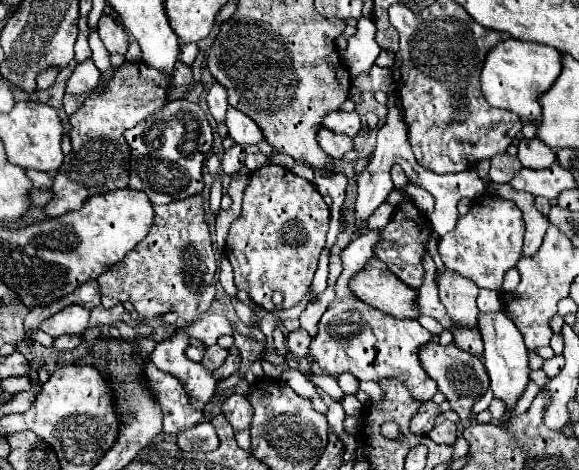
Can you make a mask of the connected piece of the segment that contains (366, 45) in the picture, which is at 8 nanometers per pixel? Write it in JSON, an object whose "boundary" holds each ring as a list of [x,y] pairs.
{"boundary":[[[360,17],[356,27],[358,27],[358,33],[348,39],[348,49],[342,53],[342,61],[350,73],[368,71],[374,65],[376,57],[380,55],[380,47],[374,41],[376,29],[372,19]]]}

